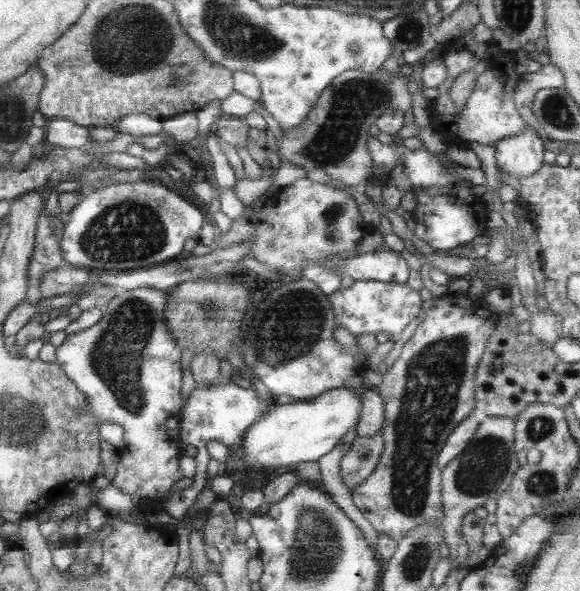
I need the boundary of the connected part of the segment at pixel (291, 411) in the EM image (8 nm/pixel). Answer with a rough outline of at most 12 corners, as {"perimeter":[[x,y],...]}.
{"perimeter":[[361,390],[273,402],[219,474],[318,462],[362,415]]}

